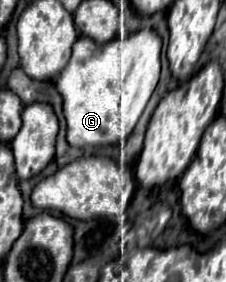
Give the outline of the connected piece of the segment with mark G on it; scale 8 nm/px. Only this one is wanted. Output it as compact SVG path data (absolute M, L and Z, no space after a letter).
M141 29L131 35L119 35L105 45L97 45L89 37L79 37L73 45L69 65L55 81L57 93L63 99L63 115L67 119L67 143L79 149L125 143L157 87L159 75L161 75L161 37L153 29Z

